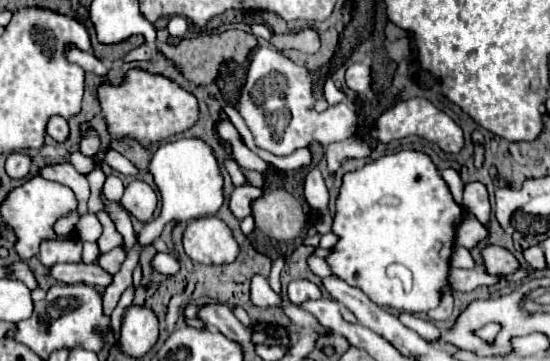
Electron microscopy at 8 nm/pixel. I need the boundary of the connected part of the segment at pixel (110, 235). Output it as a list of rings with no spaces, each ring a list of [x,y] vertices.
[[[100,211],[97,213],[97,217],[101,224],[103,225],[103,232],[99,239],[97,240],[97,244],[99,247],[99,253],[108,253],[115,247],[119,247],[122,245],[122,236],[116,230],[114,223],[111,218],[105,211]]]

